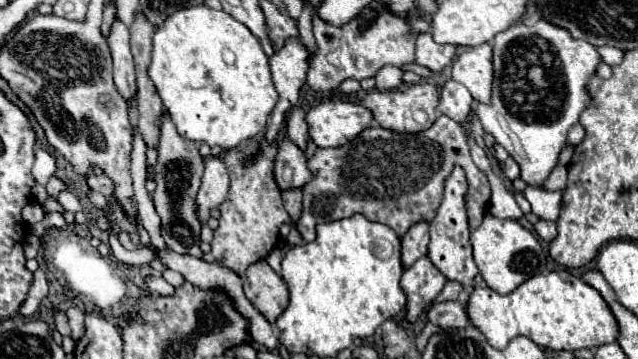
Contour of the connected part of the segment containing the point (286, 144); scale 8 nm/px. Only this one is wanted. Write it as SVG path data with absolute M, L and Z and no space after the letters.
M284 139L278 145L278 155L274 159L274 177L280 189L302 187L312 179L304 153L290 139Z

